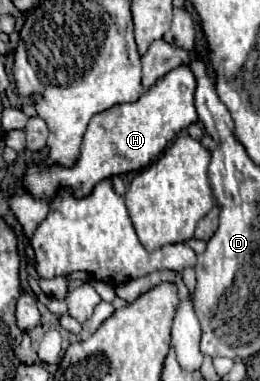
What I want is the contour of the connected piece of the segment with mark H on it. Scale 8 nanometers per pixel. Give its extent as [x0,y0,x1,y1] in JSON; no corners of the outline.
[24,39,198,199]

